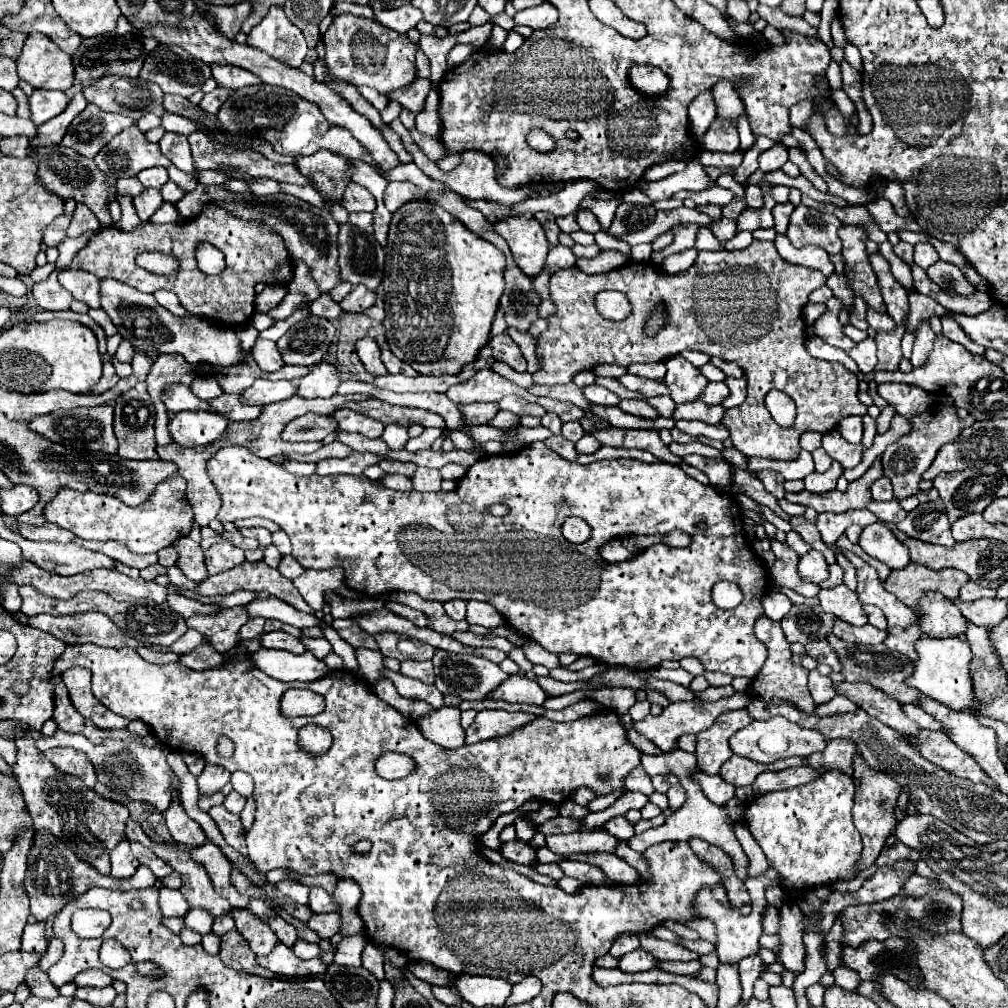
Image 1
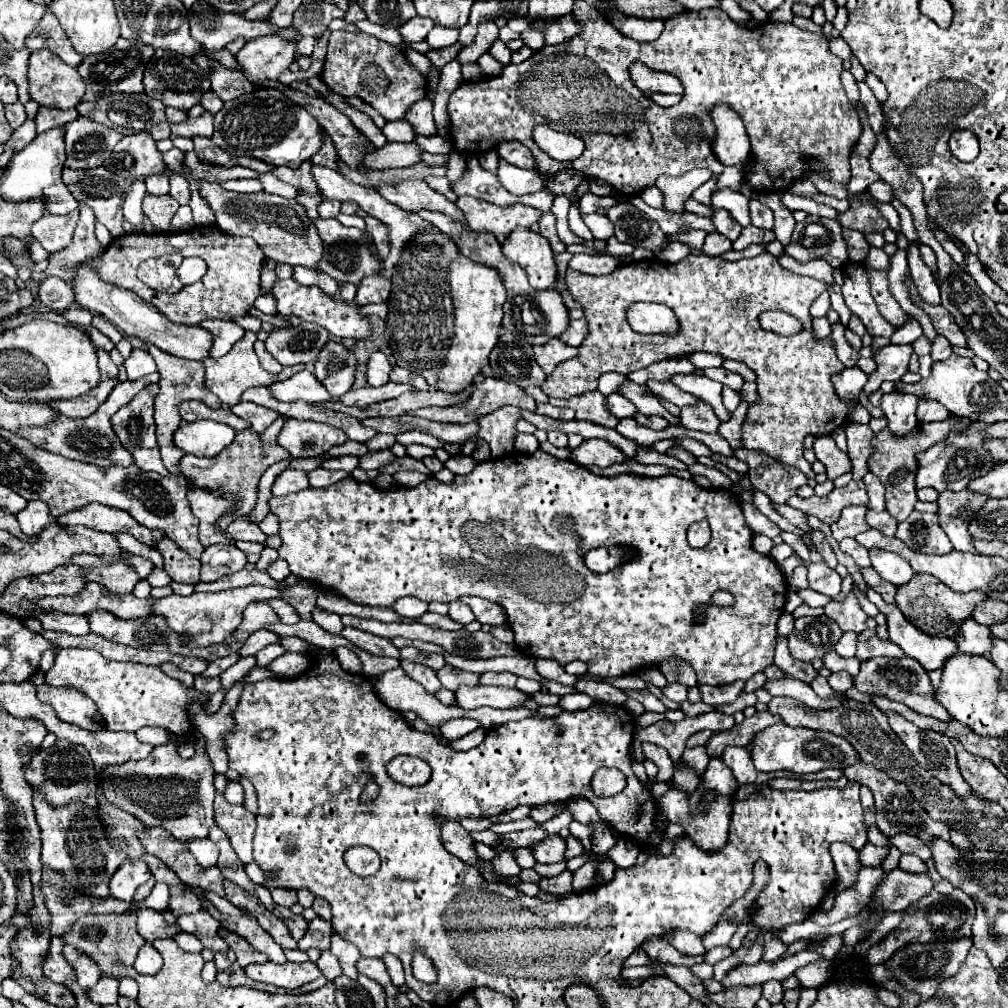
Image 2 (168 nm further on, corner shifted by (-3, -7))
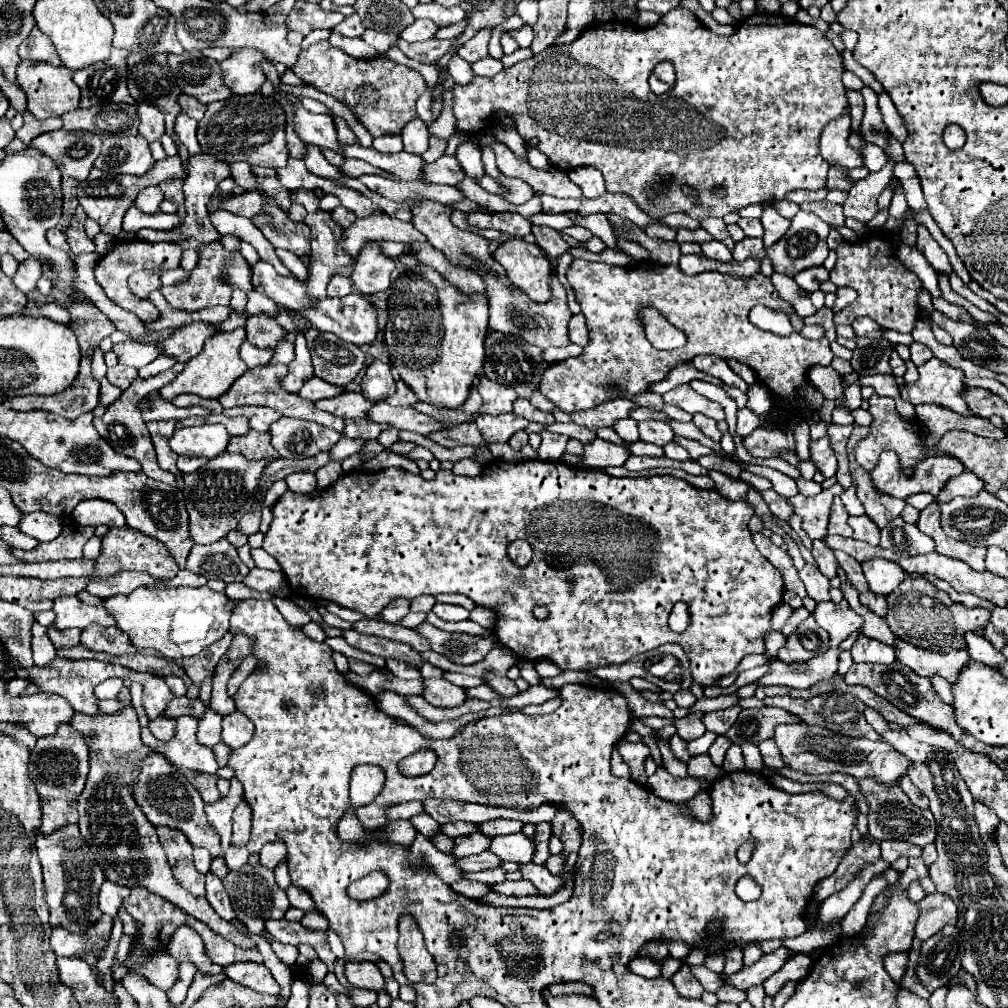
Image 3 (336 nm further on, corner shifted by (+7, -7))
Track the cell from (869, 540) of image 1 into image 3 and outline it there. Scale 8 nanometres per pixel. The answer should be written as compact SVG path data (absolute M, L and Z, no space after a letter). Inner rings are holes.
M873 558L863 564L863 574L867 578L869 590L875 594L891 594L905 578L905 572L885 558Z

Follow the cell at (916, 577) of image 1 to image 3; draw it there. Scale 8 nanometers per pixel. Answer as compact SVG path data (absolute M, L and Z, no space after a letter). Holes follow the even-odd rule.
M905 578L901 584L901 592L893 592L887 596L889 612L887 612L887 624L895 636L901 640L929 650L949 652L953 648L965 648L963 634L967 630L983 628L989 622L989 610L987 608L967 608L965 604L953 602L951 596L943 590L937 590L927 578Z

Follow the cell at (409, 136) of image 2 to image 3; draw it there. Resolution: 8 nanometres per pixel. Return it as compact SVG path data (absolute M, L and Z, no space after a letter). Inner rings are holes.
M379 136L373 140L373 148L381 152L401 152L403 150L401 136Z

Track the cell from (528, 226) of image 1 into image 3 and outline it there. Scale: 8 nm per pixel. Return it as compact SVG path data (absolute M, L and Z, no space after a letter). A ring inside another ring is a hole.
M511 238L499 244L493 256L505 268L511 284L521 288L531 300L547 302L551 298L551 262L537 244L523 238Z

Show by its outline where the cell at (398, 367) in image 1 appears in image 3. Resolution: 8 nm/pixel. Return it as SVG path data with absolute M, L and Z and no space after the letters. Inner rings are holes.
M397 380L397 390L395 394L387 400L391 406L413 406L417 402L417 396L413 396L411 388L403 382L403 380Z

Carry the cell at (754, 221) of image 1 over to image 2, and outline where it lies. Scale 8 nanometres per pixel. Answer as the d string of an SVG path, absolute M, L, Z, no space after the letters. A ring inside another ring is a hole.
M747 226L747 228L743 228L741 236L733 242L733 250L745 250L749 244L769 244L773 240L775 240L775 234L771 230L763 232L761 228Z

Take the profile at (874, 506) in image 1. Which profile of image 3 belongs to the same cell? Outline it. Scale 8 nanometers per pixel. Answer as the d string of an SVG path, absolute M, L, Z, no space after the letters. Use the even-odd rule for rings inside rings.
M863 514L863 516L851 516L849 524L853 528L853 538L855 540L863 540L863 542L873 544L873 546L879 544L879 528L877 528L877 524L873 524L869 520L867 514Z

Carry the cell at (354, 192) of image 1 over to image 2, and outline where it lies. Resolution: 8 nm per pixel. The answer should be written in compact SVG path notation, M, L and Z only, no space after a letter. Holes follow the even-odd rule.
M323 200L317 208L319 218L335 218L340 213L341 202L337 200Z

